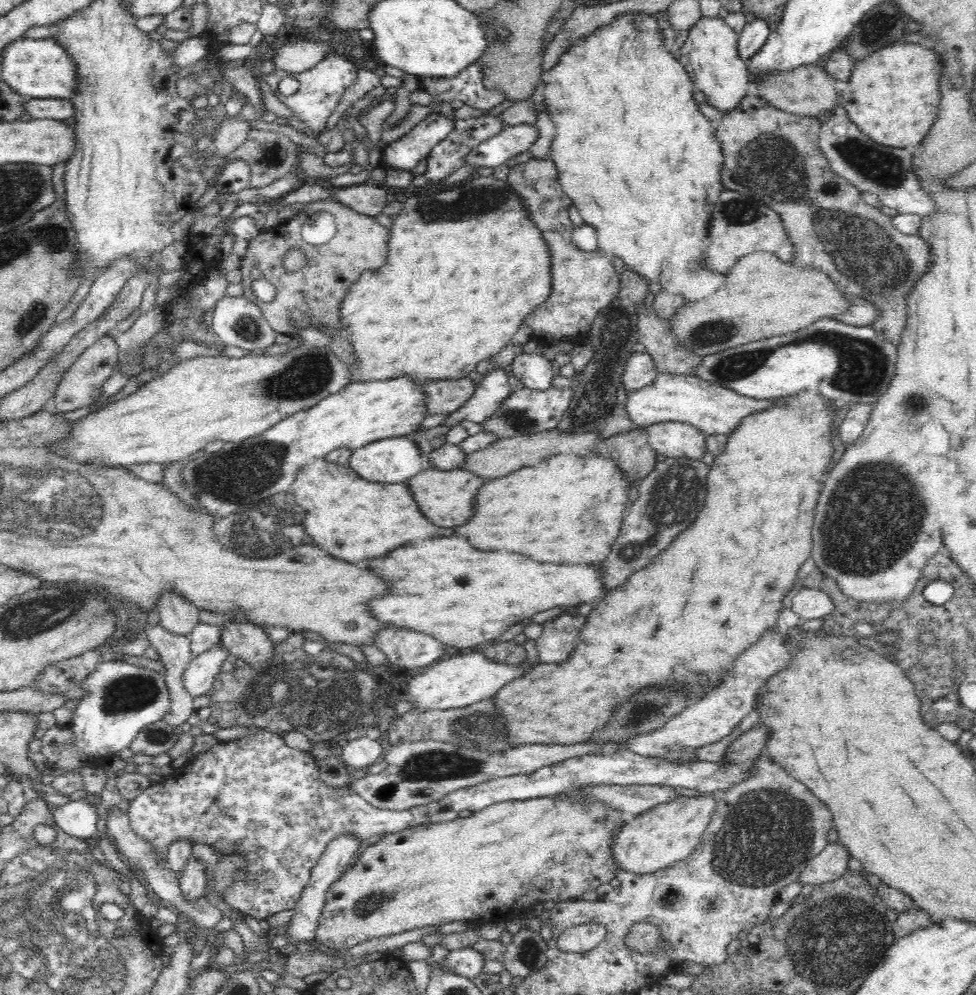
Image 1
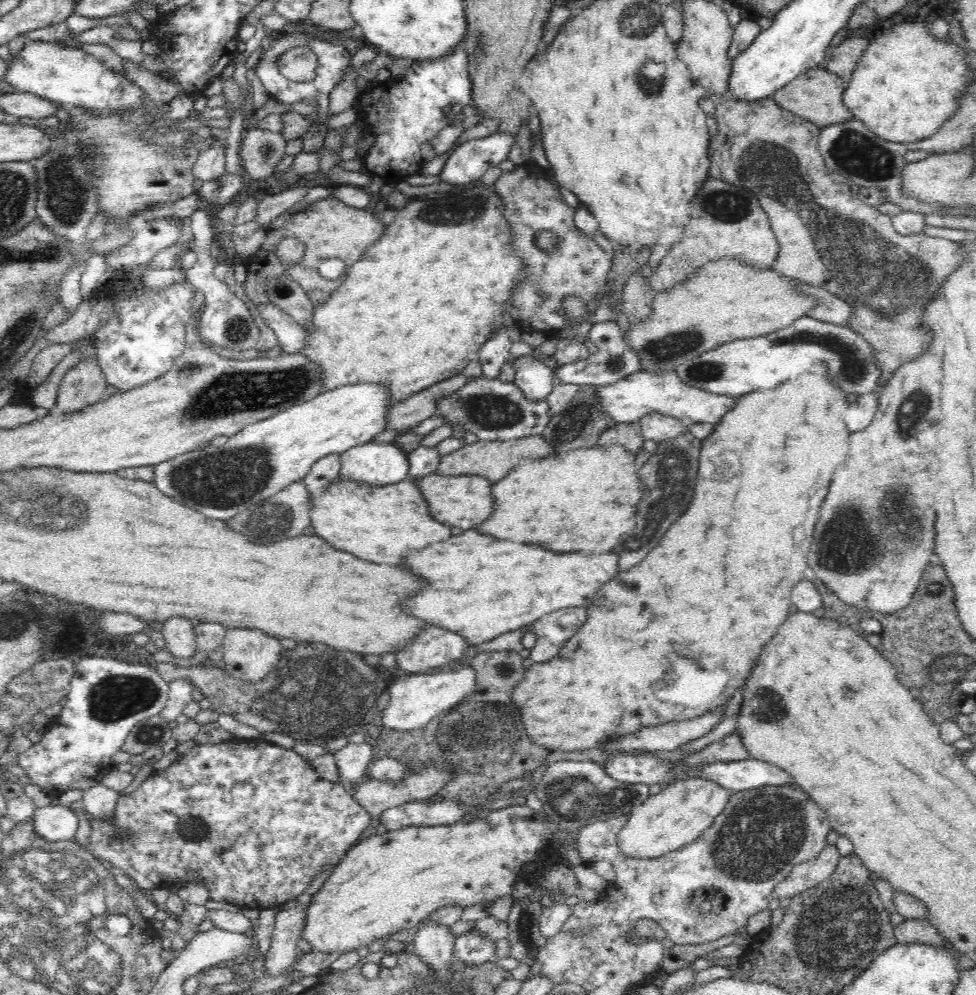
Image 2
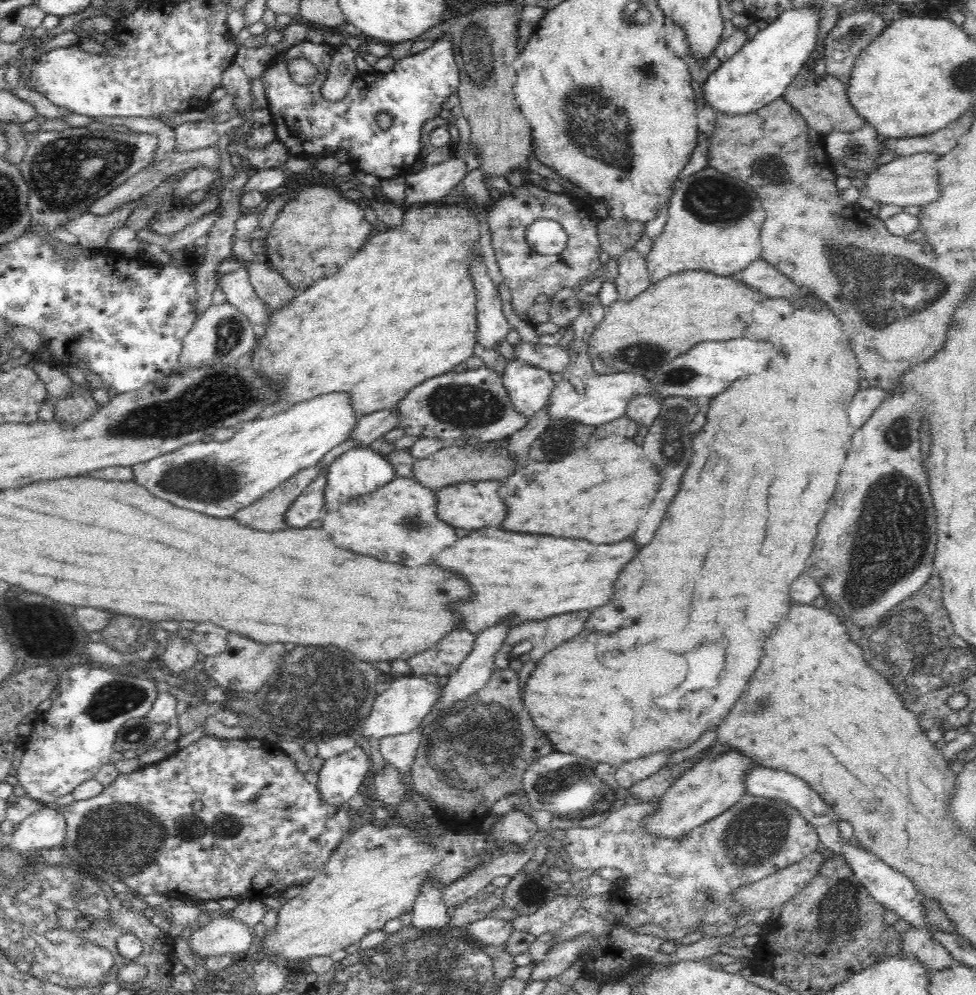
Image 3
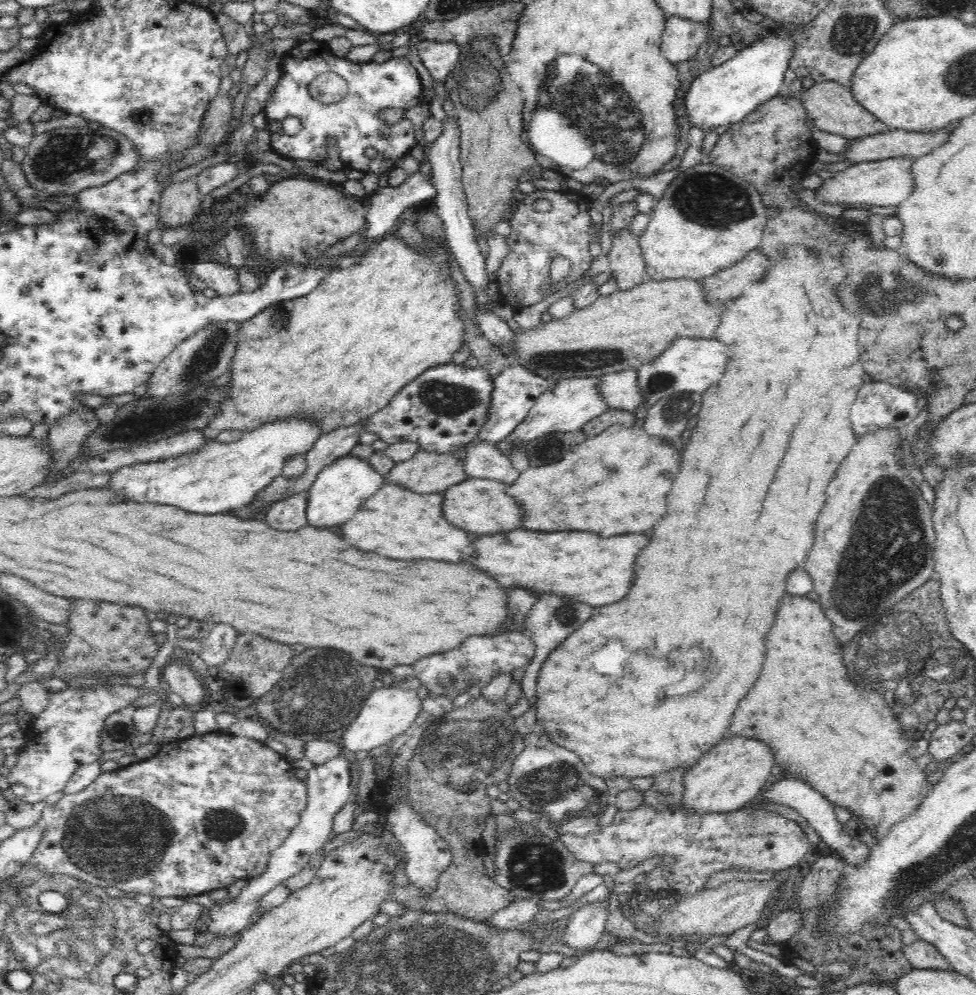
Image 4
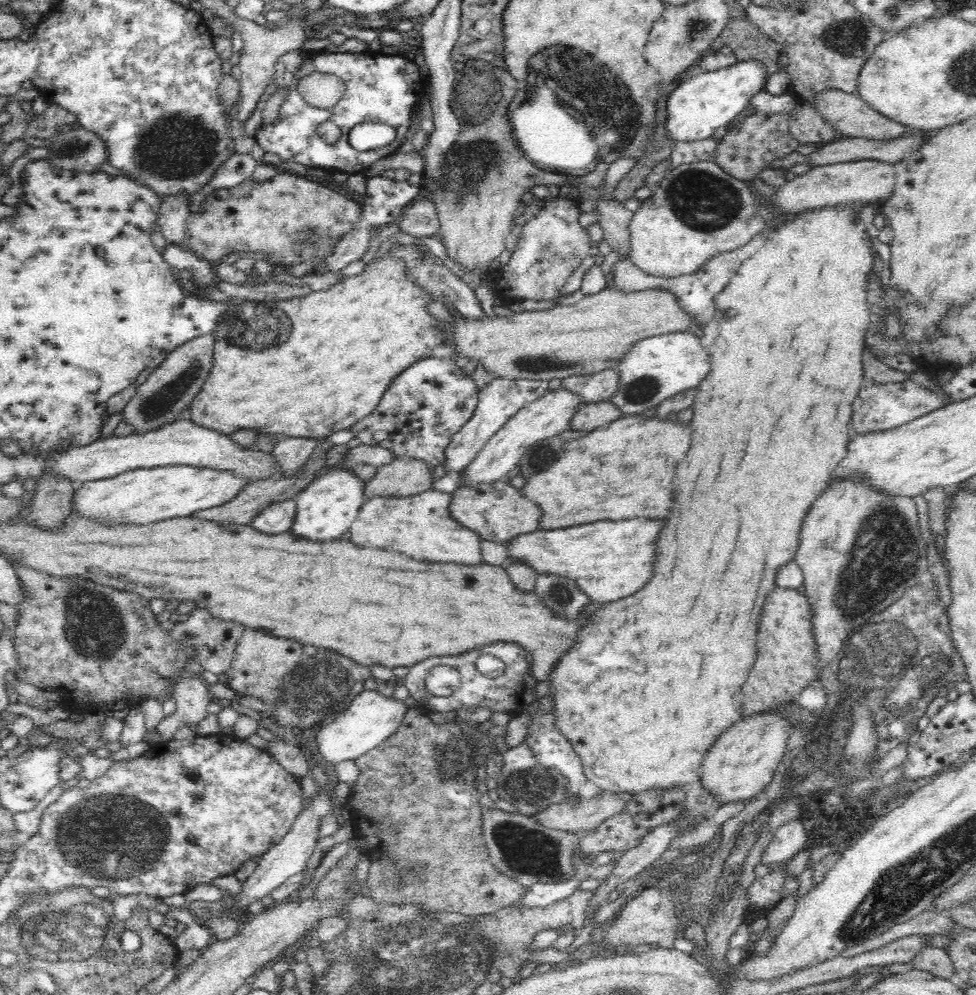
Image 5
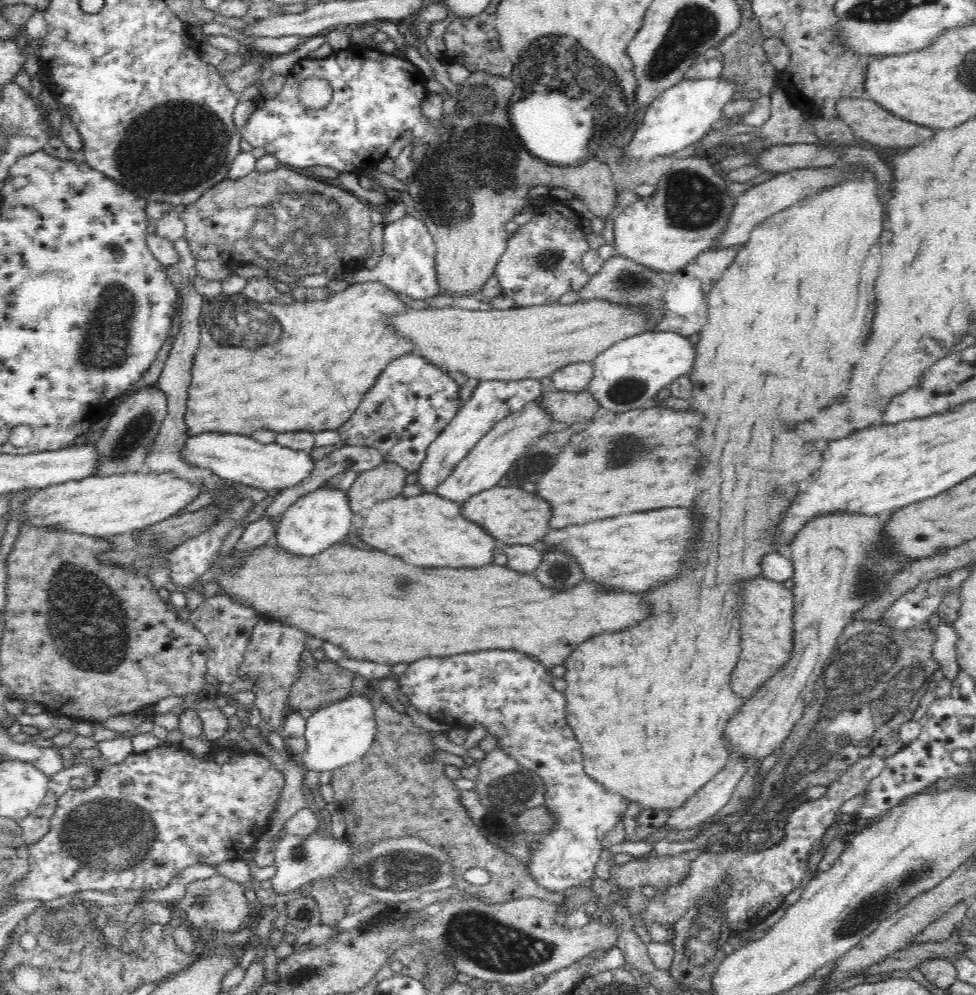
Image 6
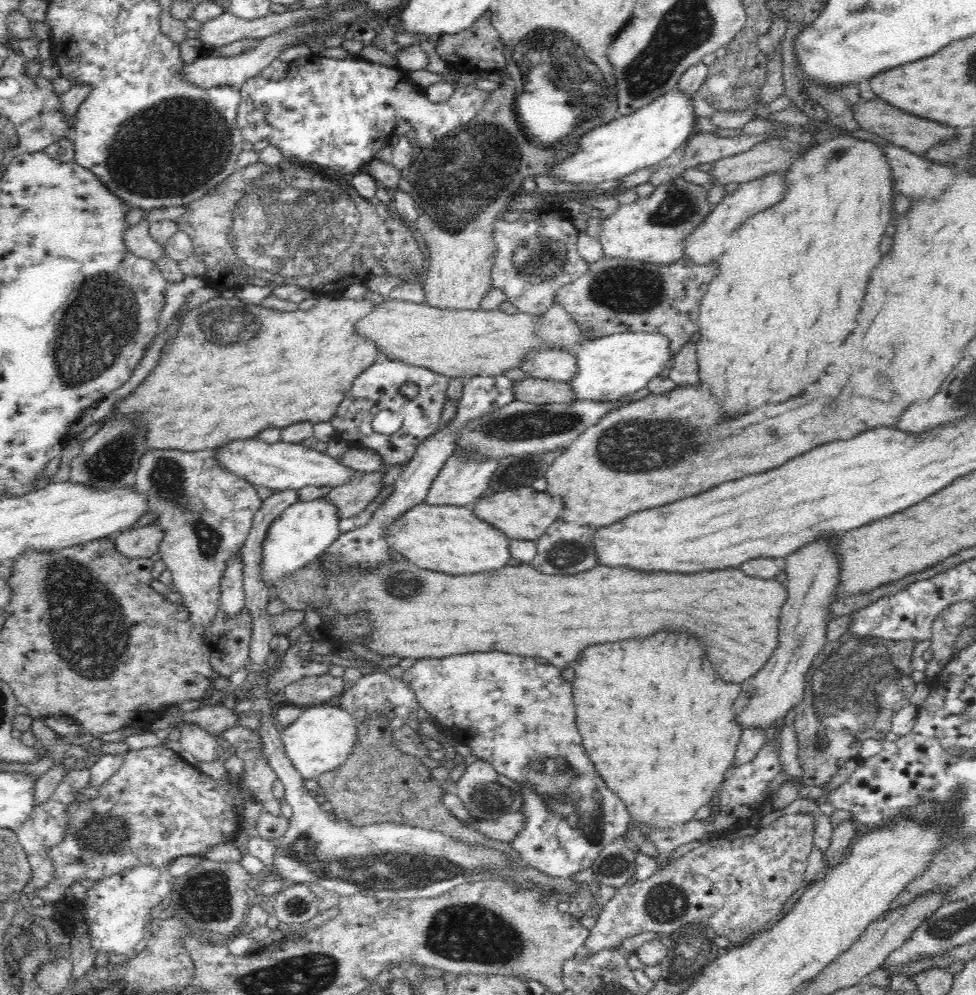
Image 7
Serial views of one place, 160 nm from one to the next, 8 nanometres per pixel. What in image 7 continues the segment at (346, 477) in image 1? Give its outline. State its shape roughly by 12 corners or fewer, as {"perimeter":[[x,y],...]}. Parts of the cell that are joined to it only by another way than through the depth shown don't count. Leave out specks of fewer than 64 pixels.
{"perimeter":[[418,504],[390,548],[452,576],[499,570],[510,539],[468,505]]}

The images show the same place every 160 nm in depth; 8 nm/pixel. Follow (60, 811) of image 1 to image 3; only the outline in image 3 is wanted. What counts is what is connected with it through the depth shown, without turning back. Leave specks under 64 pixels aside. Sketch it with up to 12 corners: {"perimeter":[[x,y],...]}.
{"perimeter":[[53,805],[16,826],[8,849],[60,847],[66,819]]}

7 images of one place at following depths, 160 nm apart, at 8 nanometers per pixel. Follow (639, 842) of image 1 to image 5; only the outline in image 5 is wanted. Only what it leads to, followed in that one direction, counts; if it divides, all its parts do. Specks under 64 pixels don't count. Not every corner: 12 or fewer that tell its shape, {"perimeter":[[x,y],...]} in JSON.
{"perimeter":[[742,716],[718,736],[699,783],[720,806],[772,782],[792,729]]}

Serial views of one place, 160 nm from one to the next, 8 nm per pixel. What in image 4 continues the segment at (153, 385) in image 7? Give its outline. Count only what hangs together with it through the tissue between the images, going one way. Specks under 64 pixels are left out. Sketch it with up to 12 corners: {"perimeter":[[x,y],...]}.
{"perimeter":[[394,233],[238,330],[203,430],[366,421],[465,342]]}

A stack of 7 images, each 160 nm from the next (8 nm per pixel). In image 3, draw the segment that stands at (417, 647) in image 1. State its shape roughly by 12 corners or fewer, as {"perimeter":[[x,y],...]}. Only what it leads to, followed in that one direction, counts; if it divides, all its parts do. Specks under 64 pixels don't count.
{"perimeter":[[450,632],[430,652],[408,660],[410,674],[449,677],[472,652],[476,637]]}

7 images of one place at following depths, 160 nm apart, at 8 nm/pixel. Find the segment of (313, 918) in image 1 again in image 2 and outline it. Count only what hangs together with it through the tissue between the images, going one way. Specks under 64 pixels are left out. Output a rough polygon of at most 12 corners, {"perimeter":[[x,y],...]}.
{"perimeter":[[324,868],[297,899],[278,912],[264,955],[266,974],[280,976],[300,956],[309,902],[333,871]]}

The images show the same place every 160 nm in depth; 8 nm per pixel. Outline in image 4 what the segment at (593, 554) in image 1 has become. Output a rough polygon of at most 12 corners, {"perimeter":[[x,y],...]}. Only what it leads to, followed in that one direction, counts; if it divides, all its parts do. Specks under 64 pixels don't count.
{"perimeter":[[616,424],[508,492],[528,530],[646,532],[680,452]]}

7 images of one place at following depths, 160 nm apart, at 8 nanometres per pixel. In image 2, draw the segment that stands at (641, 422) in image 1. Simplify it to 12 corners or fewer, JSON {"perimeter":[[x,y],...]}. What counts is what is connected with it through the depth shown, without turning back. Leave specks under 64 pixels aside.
{"perimeter":[[675,371],[597,386],[616,423],[656,411],[716,425],[734,396],[688,386]]}

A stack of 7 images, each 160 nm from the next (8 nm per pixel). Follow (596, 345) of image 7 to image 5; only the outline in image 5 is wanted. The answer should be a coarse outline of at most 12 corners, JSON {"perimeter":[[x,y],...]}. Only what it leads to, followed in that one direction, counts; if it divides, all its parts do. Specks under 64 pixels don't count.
{"perimeter":[[690,332],[635,342],[610,400],[640,415],[710,372]]}

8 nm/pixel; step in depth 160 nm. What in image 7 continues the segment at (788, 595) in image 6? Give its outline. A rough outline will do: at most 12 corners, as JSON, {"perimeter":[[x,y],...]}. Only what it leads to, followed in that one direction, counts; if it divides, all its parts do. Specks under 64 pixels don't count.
{"perimeter":[[390,562],[273,589],[362,610],[370,650],[508,652],[688,632],[742,684],[779,643],[783,583],[530,563],[446,576]]}

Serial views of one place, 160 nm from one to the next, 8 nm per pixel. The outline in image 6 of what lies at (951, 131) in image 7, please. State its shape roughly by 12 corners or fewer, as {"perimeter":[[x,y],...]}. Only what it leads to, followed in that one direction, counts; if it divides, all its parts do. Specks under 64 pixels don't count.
{"perimeter":[[867,96],[840,98],[836,116],[878,148],[912,148],[934,130]]}

